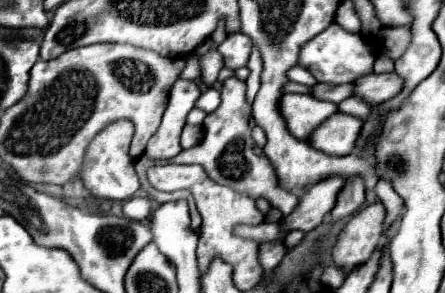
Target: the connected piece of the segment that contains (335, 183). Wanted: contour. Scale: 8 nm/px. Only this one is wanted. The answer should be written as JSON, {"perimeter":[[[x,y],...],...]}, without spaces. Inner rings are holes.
{"perimeter":[[[328,178],[308,188],[302,194],[298,206],[292,210],[292,214],[280,220],[280,230],[284,234],[292,230],[302,230],[302,232],[314,230],[324,220],[324,216],[334,208],[336,196],[344,186],[344,182],[346,182],[344,178]]]}

